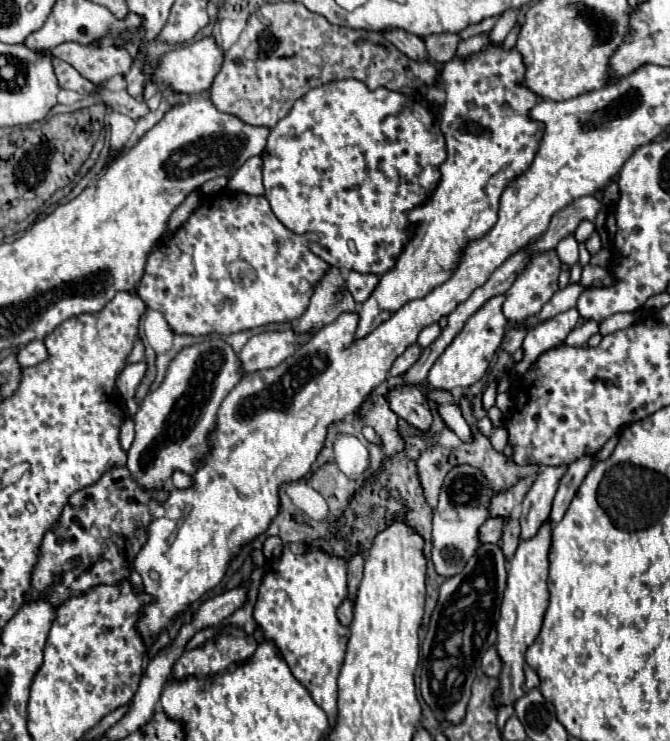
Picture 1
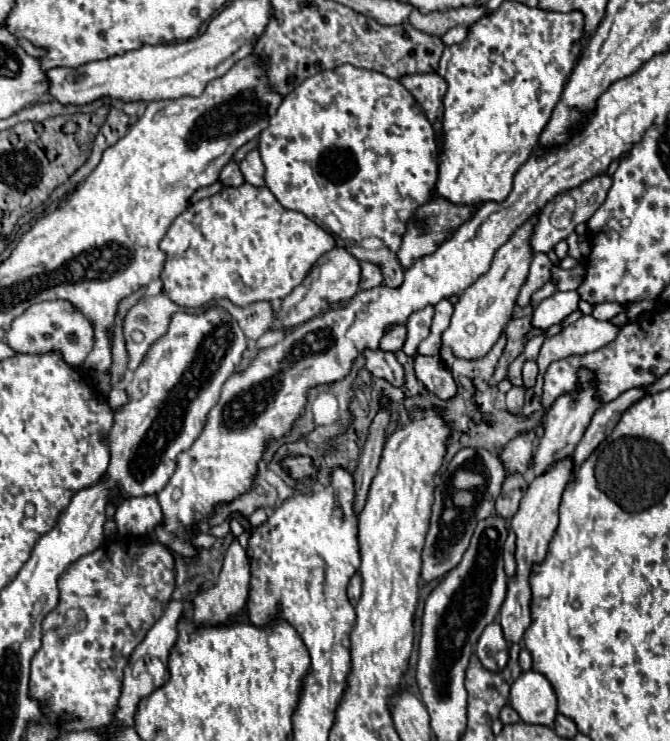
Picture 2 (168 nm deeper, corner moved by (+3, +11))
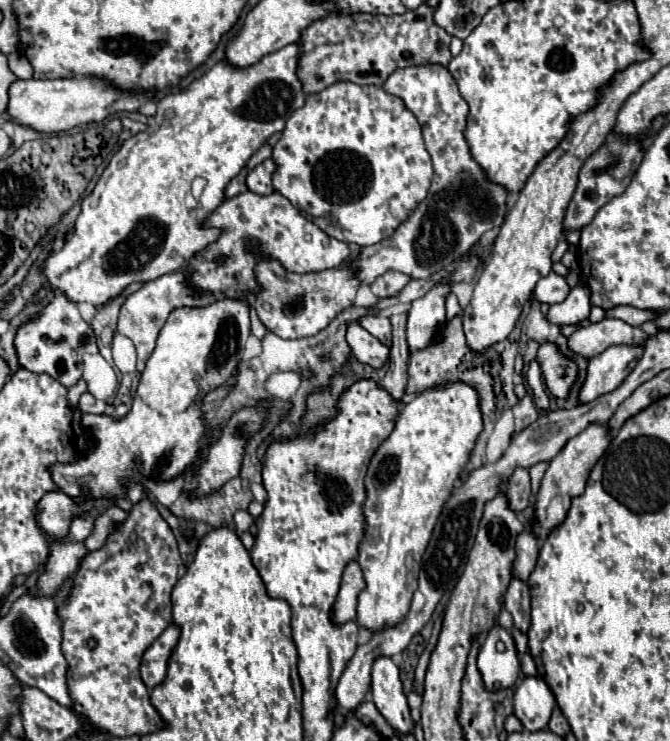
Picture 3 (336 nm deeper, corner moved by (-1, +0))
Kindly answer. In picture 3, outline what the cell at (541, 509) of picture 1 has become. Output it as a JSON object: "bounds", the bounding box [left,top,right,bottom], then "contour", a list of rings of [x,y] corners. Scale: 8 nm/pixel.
{"bounds":[579,345,643,403],"contour":[[[611,345],[589,361],[587,379],[579,393],[581,403],[617,389],[643,355],[643,345]]]}

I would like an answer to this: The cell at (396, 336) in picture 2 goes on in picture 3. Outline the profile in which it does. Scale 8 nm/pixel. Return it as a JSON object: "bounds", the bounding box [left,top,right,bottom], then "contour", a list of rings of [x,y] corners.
{"bounds":[359,315,391,345],"contour":[[[365,315],[359,319],[361,327],[365,327],[373,337],[381,339],[381,343],[389,345],[391,343],[391,321],[387,317],[379,315]]]}

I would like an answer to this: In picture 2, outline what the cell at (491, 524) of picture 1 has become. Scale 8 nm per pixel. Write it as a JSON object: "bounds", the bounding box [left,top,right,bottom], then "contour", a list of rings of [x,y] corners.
{"bounds":[495,474,527,520],"contour":[[[521,474],[507,476],[501,488],[501,494],[495,500],[495,516],[503,520],[511,520],[519,510],[519,502],[525,494],[525,488],[527,488],[527,482],[523,480]]]}

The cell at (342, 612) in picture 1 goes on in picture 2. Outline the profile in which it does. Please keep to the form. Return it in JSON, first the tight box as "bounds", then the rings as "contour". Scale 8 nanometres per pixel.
{"bounds":[347,574,361,606],"contour":[[[353,574],[353,578],[347,584],[347,598],[349,598],[351,606],[357,604],[359,596],[361,596],[361,576],[359,574]]]}

